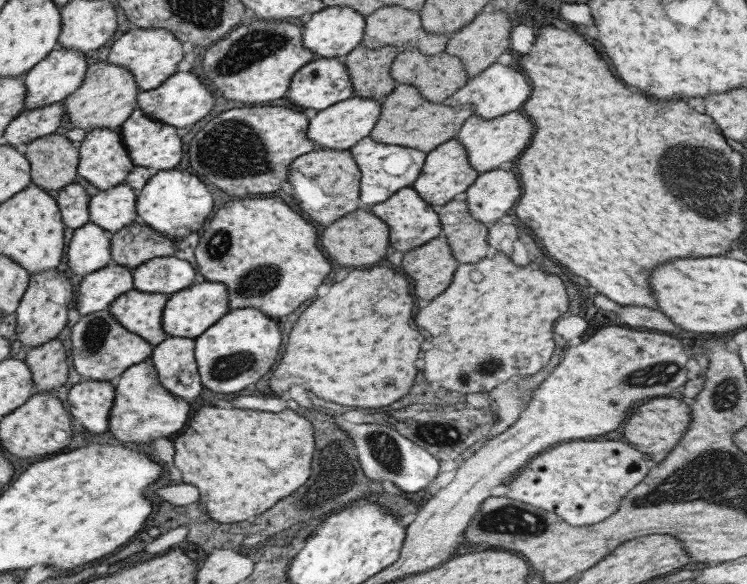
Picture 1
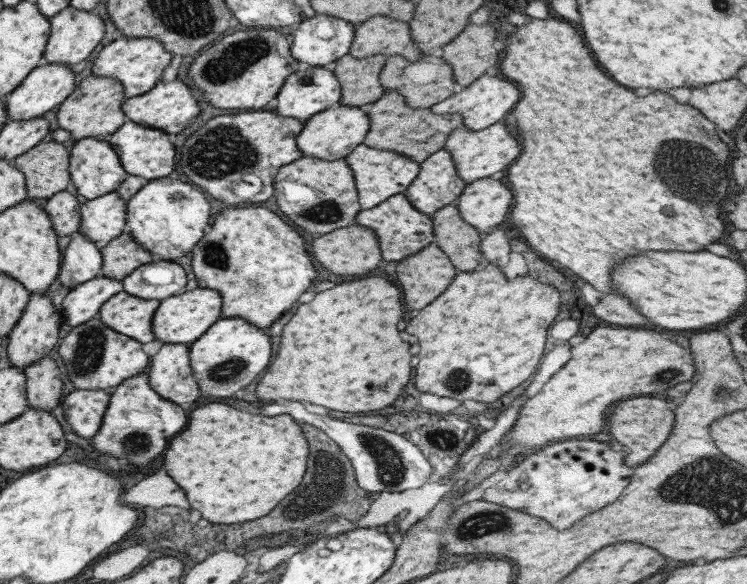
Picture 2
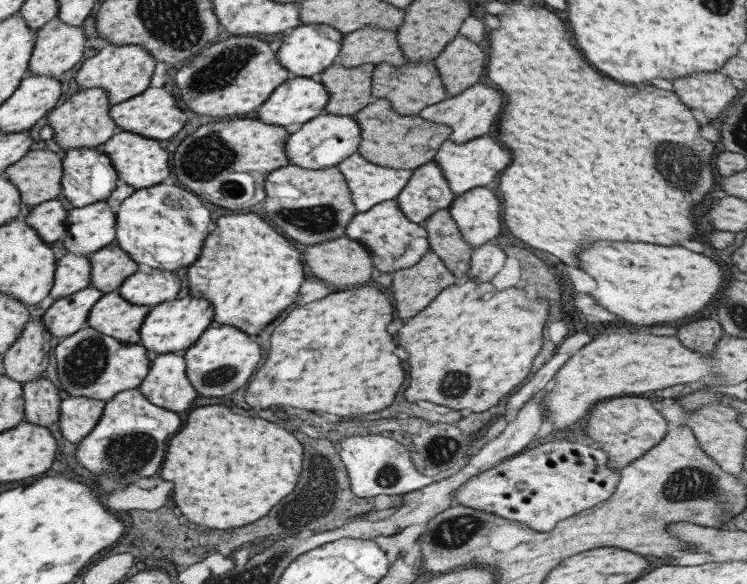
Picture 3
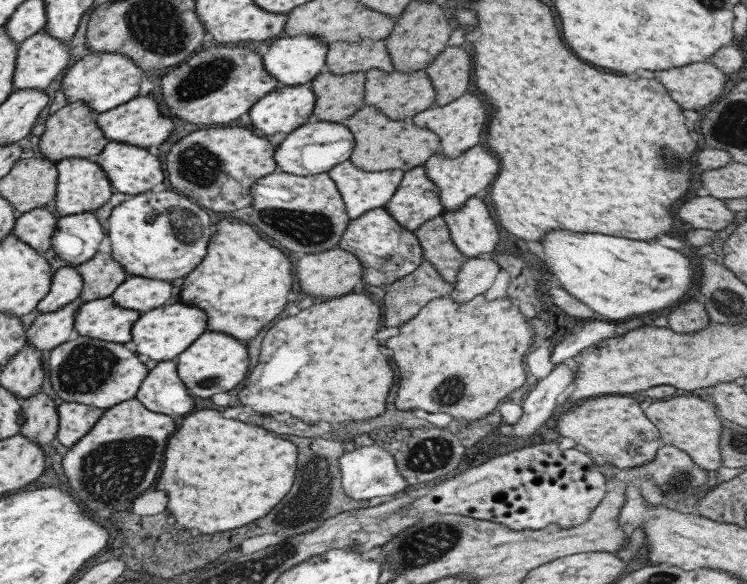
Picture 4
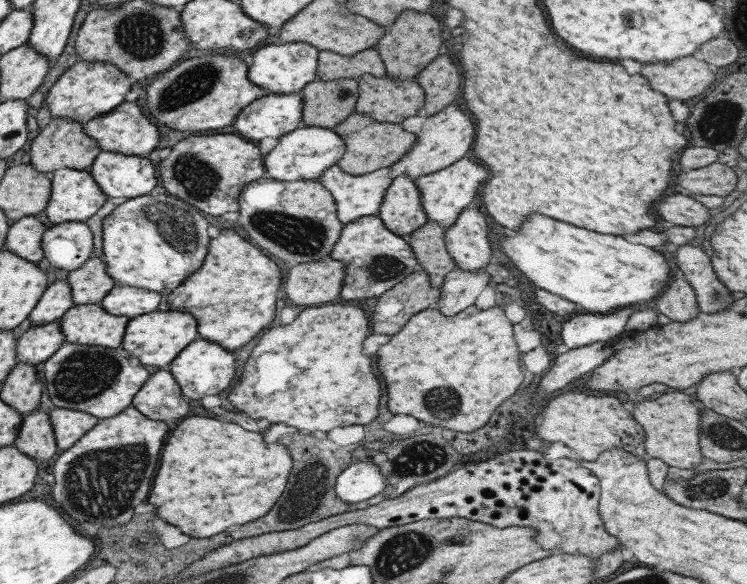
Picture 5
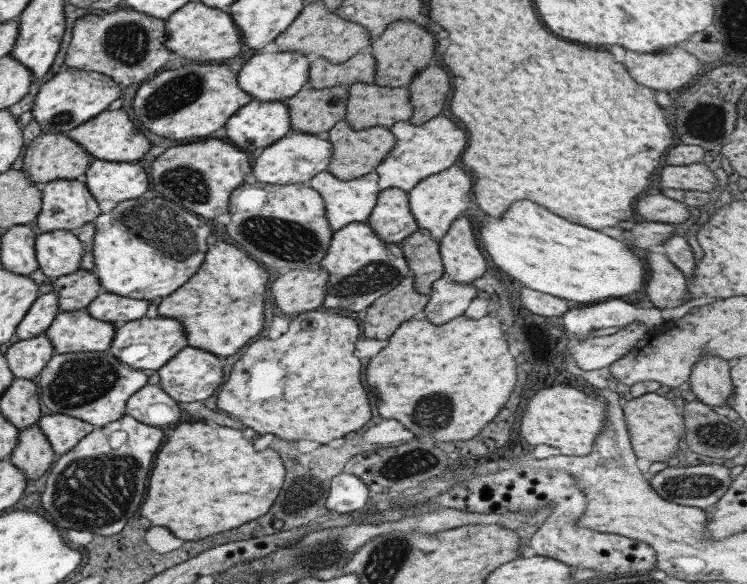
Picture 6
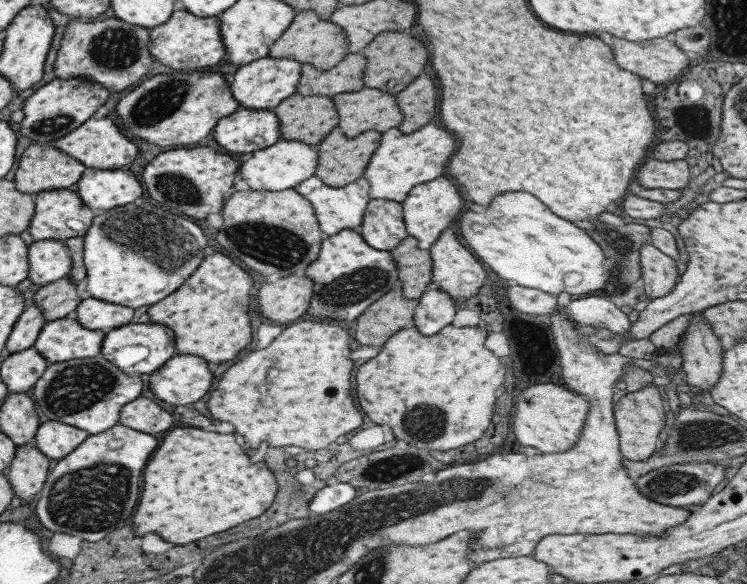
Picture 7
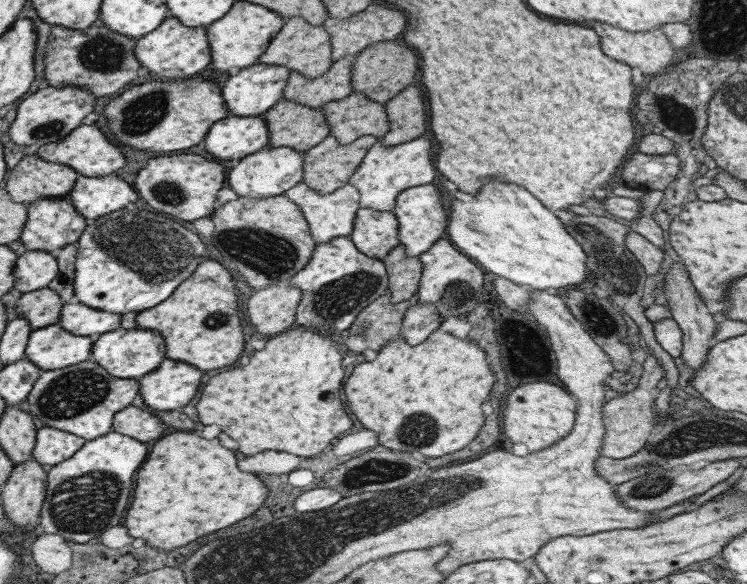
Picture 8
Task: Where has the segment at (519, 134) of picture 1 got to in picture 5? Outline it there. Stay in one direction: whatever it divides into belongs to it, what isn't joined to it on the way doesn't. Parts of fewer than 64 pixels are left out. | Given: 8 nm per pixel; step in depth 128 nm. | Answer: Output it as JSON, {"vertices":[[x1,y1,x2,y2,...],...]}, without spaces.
{"vertices":[[467,153,466,157,457,160,452,165,417,177,414,183,419,189,419,201,423,205,423,213,427,215,427,219,431,219,431,221,439,223,442,228,447,229,455,222,457,215,469,206,469,202,475,198,479,186,485,180,487,180,487,170,483,168,483,164,475,161,471,154]]}

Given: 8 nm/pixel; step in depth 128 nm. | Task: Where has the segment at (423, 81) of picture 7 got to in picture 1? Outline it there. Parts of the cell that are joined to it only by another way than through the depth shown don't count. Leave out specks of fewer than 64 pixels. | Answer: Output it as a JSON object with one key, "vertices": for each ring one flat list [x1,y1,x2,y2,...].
{"vertices":[[503,10,480,12,471,19,471,22,449,35,444,52,459,58,468,77,475,76,509,49,511,29,511,20,507,12]]}

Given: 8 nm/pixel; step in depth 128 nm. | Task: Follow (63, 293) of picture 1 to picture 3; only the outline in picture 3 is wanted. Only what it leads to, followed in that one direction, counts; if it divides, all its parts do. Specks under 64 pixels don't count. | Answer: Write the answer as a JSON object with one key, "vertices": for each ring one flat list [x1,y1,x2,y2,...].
{"vertices":[[41,317,27,321,19,337,2,354,3,375,21,383,21,386,44,375,51,337]]}

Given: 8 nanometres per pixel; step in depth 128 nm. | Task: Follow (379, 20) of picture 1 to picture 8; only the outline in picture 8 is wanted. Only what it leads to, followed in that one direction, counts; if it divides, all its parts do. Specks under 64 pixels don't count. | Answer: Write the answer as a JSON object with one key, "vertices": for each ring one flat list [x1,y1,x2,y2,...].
{"vertices":[[353,56,338,58,319,77,309,78,297,71,290,71,282,100,321,109,327,102,345,98,352,93,350,78,353,59]]}

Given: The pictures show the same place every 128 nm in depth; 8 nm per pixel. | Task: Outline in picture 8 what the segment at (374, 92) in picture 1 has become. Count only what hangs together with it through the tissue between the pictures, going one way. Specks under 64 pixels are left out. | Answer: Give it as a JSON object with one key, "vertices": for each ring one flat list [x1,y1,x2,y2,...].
{"vertices":[[279,100,263,112,269,134,268,148,287,146,303,153,323,141,330,131,320,108]]}

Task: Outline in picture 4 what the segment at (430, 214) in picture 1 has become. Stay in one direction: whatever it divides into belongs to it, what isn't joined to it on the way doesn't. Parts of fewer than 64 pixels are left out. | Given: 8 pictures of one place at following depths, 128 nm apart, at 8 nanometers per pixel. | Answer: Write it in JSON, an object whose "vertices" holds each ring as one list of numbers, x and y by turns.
{"vertices":[[383,207,373,208,350,220,338,240,338,247,359,259,361,265,360,291,369,284,385,288,389,283,413,272,423,261,423,249,413,231,400,226]]}

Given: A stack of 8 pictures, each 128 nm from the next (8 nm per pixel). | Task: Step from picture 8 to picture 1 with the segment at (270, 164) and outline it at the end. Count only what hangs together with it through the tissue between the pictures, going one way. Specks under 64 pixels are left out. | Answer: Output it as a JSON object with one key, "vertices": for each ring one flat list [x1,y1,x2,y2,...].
{"vertices":[[350,97,337,102,327,109,319,110,308,120,307,139,311,139,316,148,345,150,365,138,374,128,381,111,380,99]]}

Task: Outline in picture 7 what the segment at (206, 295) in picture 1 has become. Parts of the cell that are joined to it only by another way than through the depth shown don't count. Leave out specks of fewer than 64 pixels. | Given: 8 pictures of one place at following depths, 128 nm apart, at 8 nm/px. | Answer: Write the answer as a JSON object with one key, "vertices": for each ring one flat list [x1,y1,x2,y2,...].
{"vertices":[[153,322,127,323,104,333,100,352,122,373,149,374,176,354,175,335,169,327,163,324]]}

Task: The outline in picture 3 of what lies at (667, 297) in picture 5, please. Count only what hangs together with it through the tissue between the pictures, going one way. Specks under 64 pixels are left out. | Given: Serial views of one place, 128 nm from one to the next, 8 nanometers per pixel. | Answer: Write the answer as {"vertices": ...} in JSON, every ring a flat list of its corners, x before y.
{"vertices":[[713,316,709,318,699,318,693,322,687,322,677,327,676,336,683,347,693,350,701,356,709,356,713,353,713,346,717,344,724,332,718,321]]}

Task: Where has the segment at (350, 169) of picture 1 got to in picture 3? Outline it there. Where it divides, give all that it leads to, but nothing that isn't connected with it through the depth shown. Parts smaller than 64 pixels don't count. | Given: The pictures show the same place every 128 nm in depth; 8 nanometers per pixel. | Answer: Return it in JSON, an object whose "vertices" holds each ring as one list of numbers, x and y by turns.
{"vertices":[[289,164,272,170,263,182,265,204,261,218,279,230,279,234,293,238,300,248,333,240,344,234,347,223,355,214,355,207,337,165,323,169,307,169]]}

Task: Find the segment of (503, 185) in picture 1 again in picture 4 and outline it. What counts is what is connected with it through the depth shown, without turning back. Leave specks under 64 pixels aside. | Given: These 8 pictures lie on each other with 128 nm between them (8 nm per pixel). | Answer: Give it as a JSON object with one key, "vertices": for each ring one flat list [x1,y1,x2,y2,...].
{"vertices":[[474,195,467,198,459,209,441,215,451,241,465,258,489,255,497,244,497,224,491,219,485,202]]}

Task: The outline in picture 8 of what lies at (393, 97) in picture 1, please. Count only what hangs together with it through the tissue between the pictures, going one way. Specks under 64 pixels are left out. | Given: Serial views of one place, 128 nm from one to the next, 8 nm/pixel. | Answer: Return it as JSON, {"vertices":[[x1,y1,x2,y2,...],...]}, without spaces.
{"vertices":[[328,135,319,144,312,146,309,150,303,152,303,178,301,181,317,191,319,194,329,194,337,188,347,185,348,178,356,172,357,166,362,162,368,148,375,144,377,138,367,135,357,138,349,144,342,145,337,140]]}

